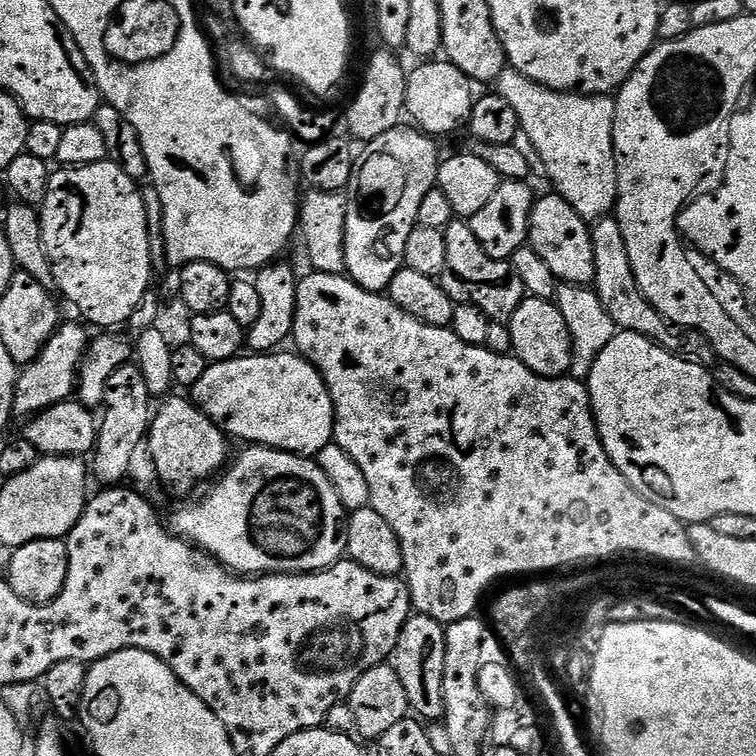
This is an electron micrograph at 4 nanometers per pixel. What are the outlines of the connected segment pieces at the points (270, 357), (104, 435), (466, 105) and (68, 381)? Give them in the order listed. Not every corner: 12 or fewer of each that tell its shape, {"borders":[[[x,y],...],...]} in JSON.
{"borders":[[[295,351],[209,363],[190,396],[225,433],[312,458],[336,408]],[[132,362],[105,386],[94,476],[120,486],[152,427],[154,397]],[[444,58],[408,72],[411,123],[433,138],[467,129],[473,81]],[[61,323],[19,373],[12,411],[31,418],[69,399],[90,345]]]}

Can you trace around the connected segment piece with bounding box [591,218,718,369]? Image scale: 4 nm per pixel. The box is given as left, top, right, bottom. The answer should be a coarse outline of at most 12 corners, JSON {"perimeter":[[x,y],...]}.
{"perimeter":[[615,218],[591,233],[594,291],[617,329],[711,369],[705,336],[642,294]]}

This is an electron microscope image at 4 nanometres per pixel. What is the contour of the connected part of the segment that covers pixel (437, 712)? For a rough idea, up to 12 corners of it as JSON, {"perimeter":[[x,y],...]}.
{"perimeter":[[409,616],[394,667],[409,709],[444,719],[445,625]]}

